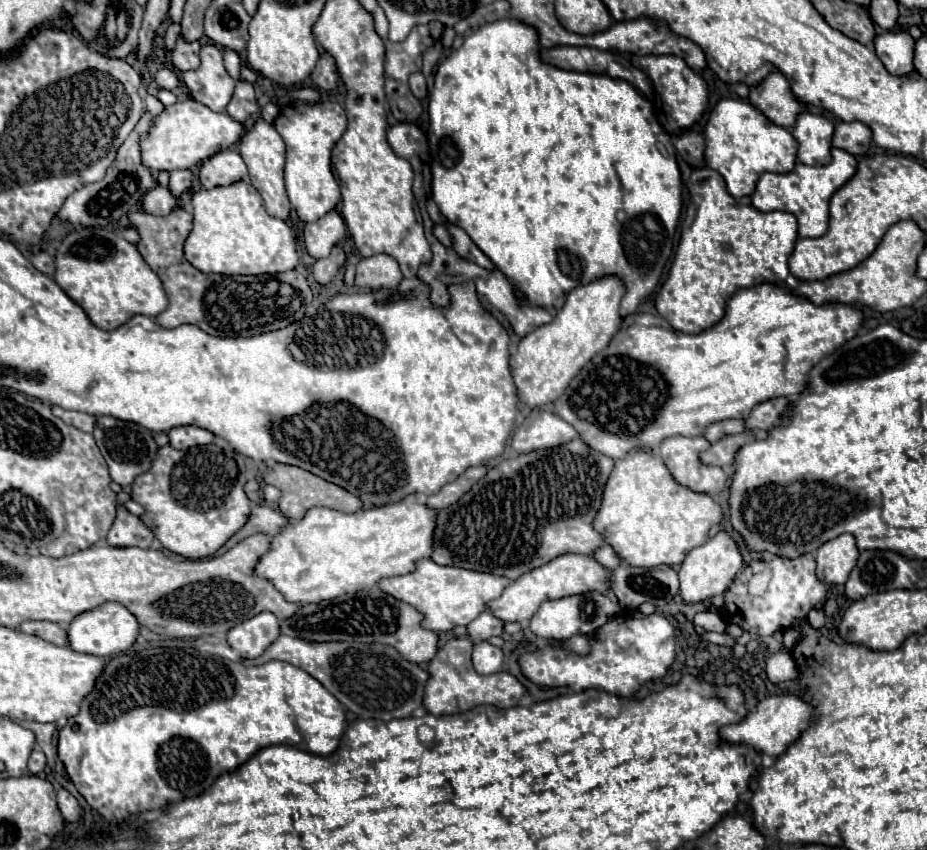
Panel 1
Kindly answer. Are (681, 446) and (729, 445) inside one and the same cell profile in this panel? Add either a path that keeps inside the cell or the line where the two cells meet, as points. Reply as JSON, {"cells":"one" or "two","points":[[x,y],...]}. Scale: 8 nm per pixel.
{"cells":"two","points":[[711,444],[708,449],[701,452],[699,456],[700,463],[707,466],[721,467],[727,471]]}

